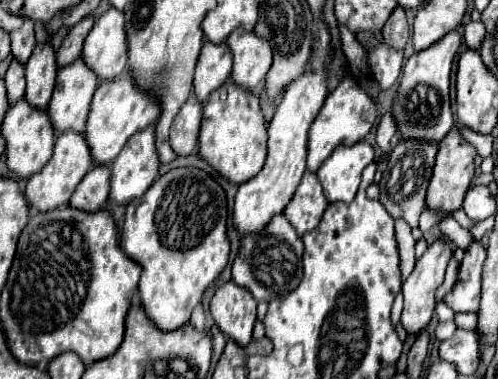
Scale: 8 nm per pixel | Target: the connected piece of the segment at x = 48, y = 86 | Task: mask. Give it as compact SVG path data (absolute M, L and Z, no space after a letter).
M39 43L33 49L31 59L25 65L27 89L25 101L29 101L37 109L47 109L57 75L57 61L55 51L49 43Z

